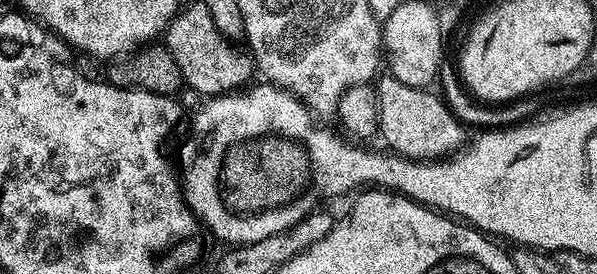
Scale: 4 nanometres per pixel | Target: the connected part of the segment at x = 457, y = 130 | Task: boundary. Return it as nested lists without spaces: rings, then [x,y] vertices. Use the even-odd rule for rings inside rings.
[[[392,75],[376,78],[375,88],[379,101],[380,140],[385,140],[392,152],[411,157],[415,161],[440,159],[462,148],[466,140],[463,125],[449,106],[428,88],[416,89],[399,83]],[[465,137],[465,138],[464,138]],[[462,140],[462,141],[461,141]]]

